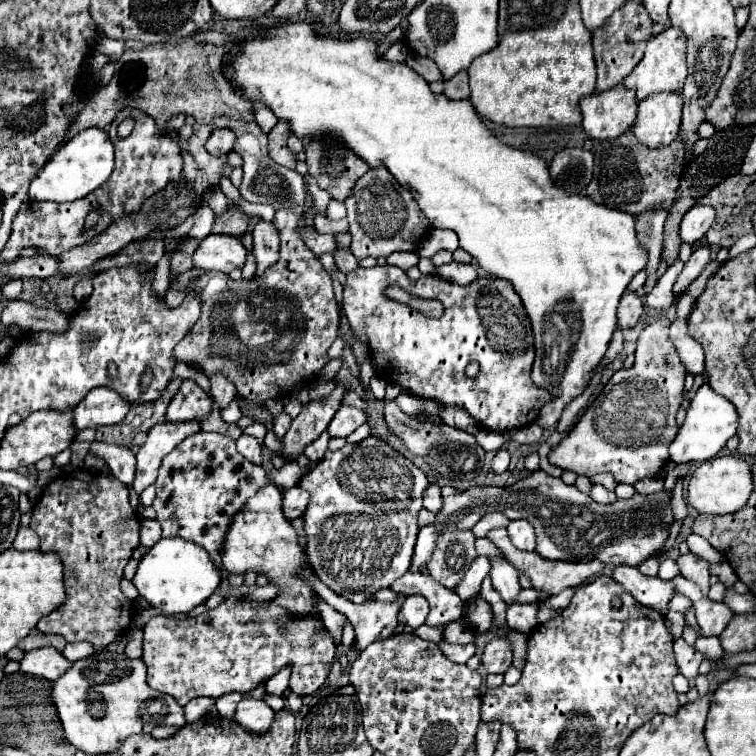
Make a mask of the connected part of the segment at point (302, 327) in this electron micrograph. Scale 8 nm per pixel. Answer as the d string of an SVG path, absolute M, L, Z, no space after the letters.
M302 207L276 211L274 225L278 225L282 239L282 257L276 265L266 269L262 277L250 281L232 281L224 273L210 271L188 285L188 293L192 293L194 289L194 293L202 301L202 315L192 331L176 345L176 359L184 361L204 375L222 371L234 383L236 391L248 401L262 403L268 399L282 399L288 397L294 389L306 387L316 381L330 361L328 349L338 337L340 313L332 291L332 279L328 277L320 259L306 247L302 237L296 233L302 213Z

